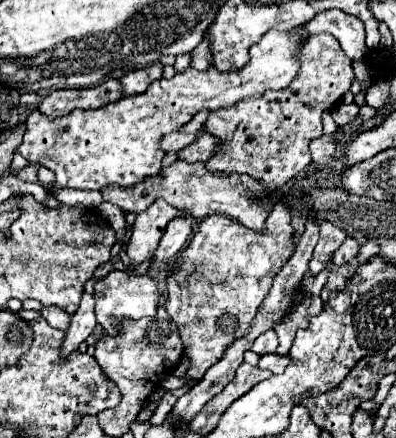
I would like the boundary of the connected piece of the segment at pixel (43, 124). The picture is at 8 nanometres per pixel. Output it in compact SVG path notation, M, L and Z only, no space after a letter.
M294 28L290 32L270 30L260 40L260 44L254 44L250 48L250 64L246 64L240 72L218 72L214 68L200 72L200 70L188 68L184 72L178 72L170 80L162 78L162 80L152 82L144 94L122 98L122 100L112 102L98 110L74 110L74 114L70 114L66 118L58 118L58 120L42 118L42 114L38 114L38 110L34 110L26 120L28 130L24 134L24 142L20 144L17 151L30 163L39 162L54 172L56 180L50 190L58 190L58 188L102 190L110 184L134 186L134 184L142 182L142 178L158 174L158 170L162 168L164 150L160 148L160 140L166 134L176 132L178 128L188 124L194 118L194 114L198 114L200 110L214 112L220 108L230 108L238 100L244 100L250 96L262 96L266 90L286 88L300 74L298 54L306 40L308 40L308 32L302 28Z

